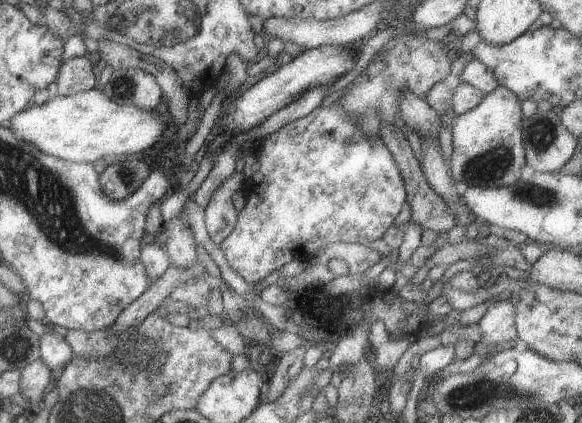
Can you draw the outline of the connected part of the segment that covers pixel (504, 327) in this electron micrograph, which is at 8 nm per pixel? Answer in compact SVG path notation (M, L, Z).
M508 299L491 304L477 323L482 334L480 342L498 347L519 338L515 318L516 310Z

